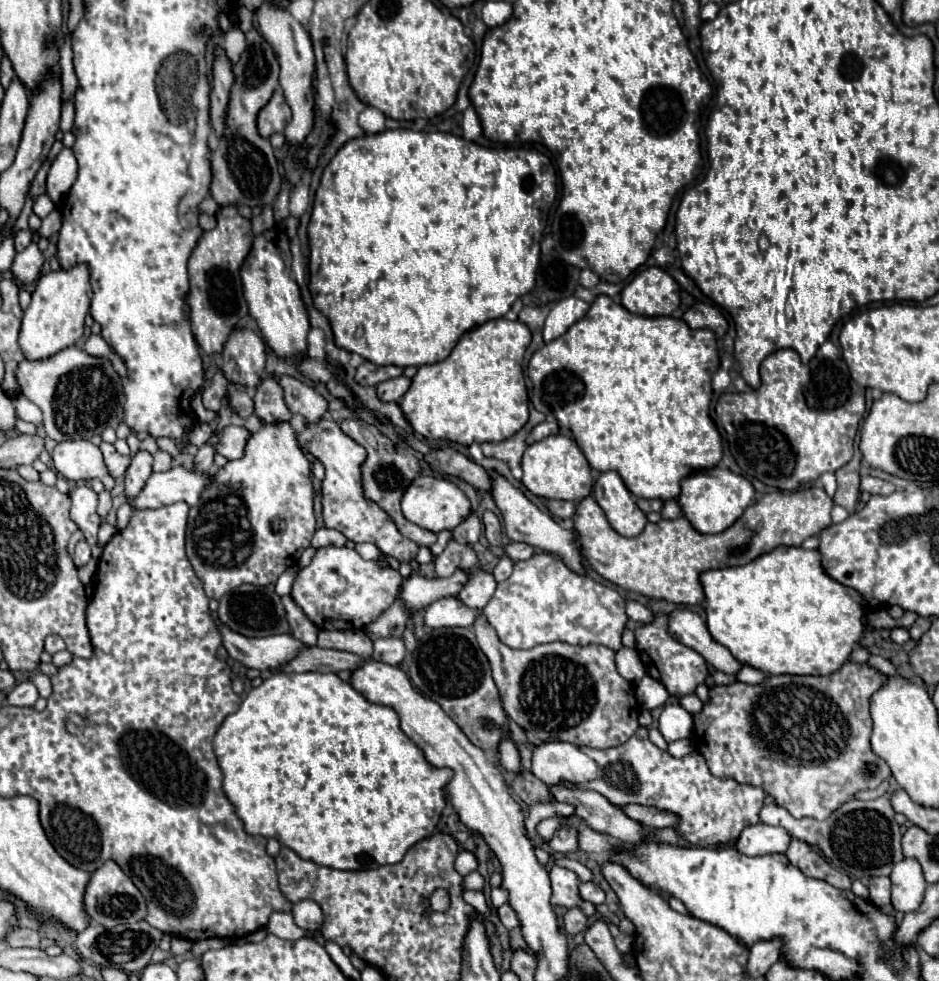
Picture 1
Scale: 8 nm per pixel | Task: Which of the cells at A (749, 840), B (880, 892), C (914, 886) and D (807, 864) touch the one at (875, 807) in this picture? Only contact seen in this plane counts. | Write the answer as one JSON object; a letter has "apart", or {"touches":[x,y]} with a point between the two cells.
{"A":{"touches":[785,829]},"B":{"touches":[877,875]},"C":{"touches":[894,865]},"D":{"touches":[823,856]}}

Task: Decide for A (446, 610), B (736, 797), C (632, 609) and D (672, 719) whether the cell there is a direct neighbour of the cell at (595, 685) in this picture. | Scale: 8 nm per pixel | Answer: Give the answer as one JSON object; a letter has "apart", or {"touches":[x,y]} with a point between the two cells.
{"A":{"touches":[539,644]},"B":{"touches":[588,746]},"C":"apart","D":"apart"}

